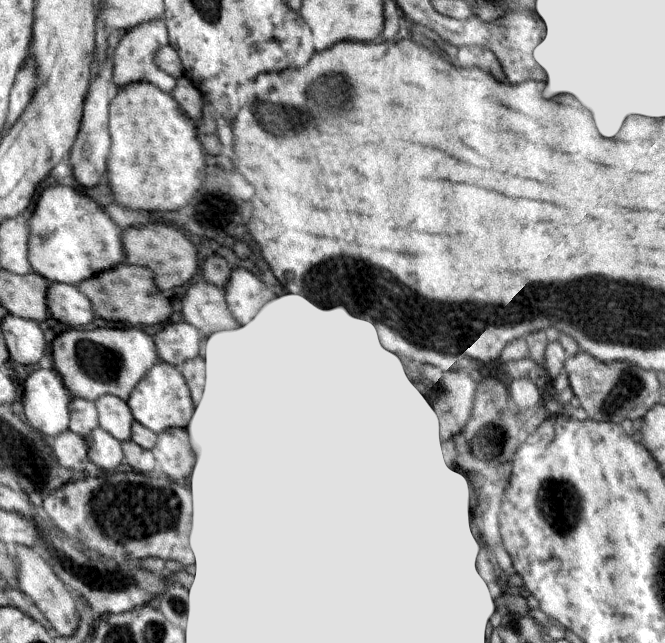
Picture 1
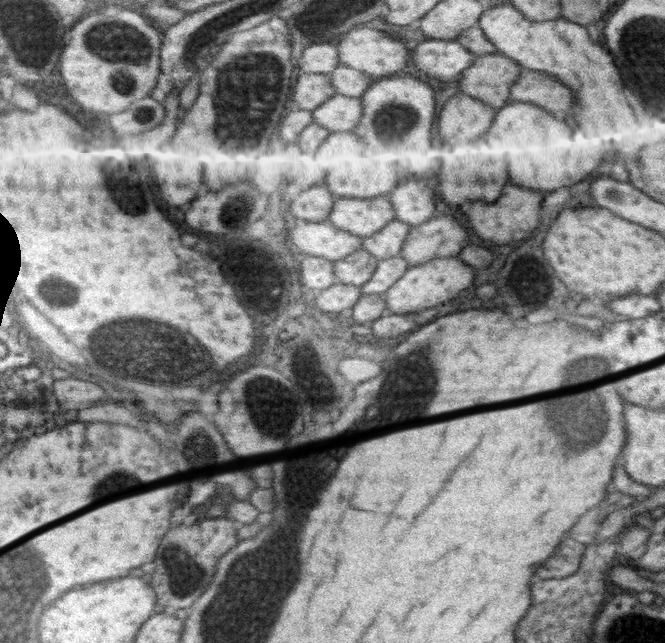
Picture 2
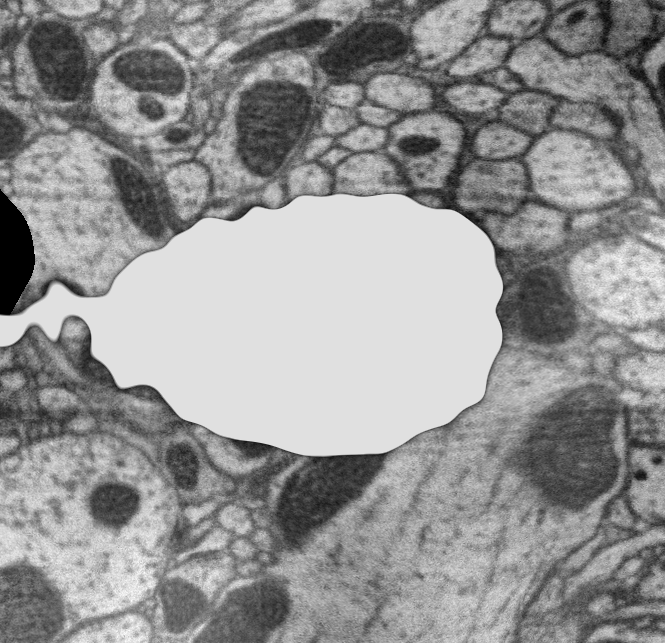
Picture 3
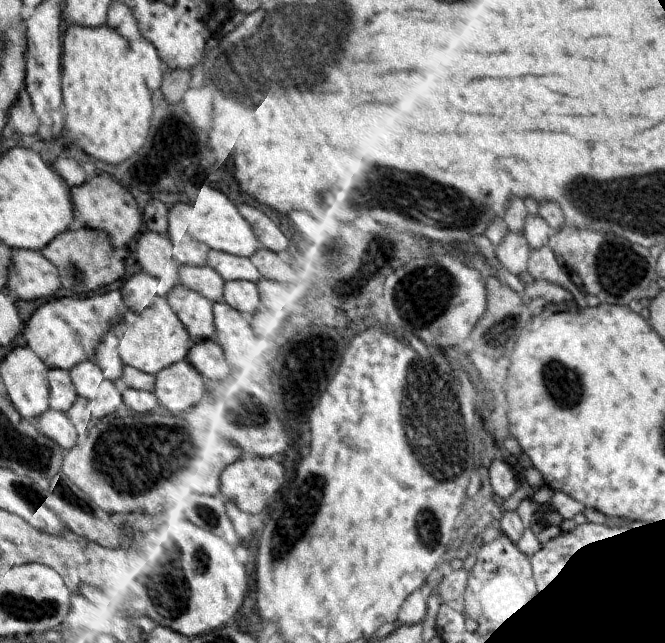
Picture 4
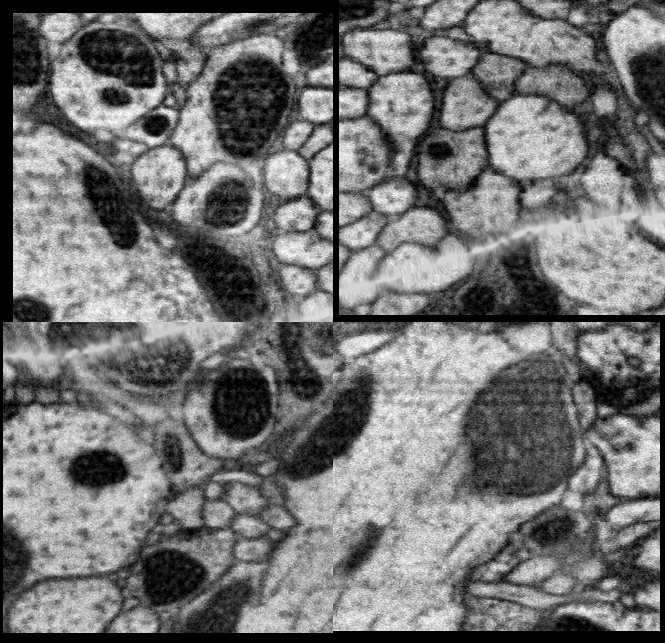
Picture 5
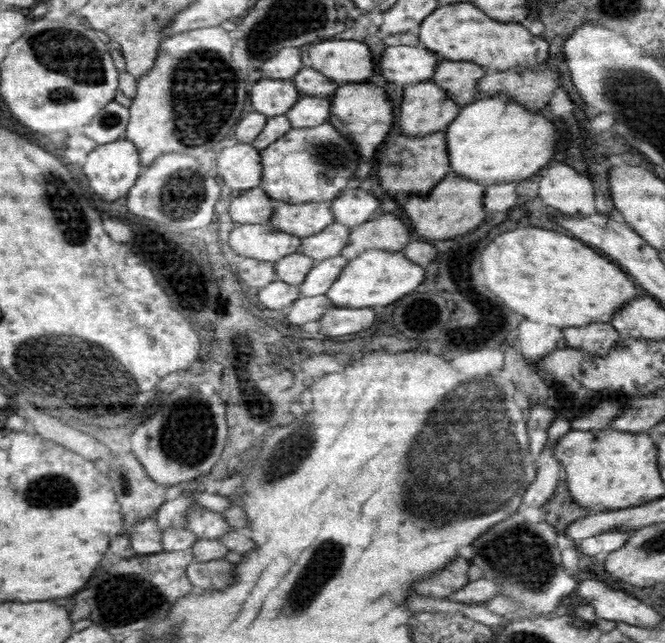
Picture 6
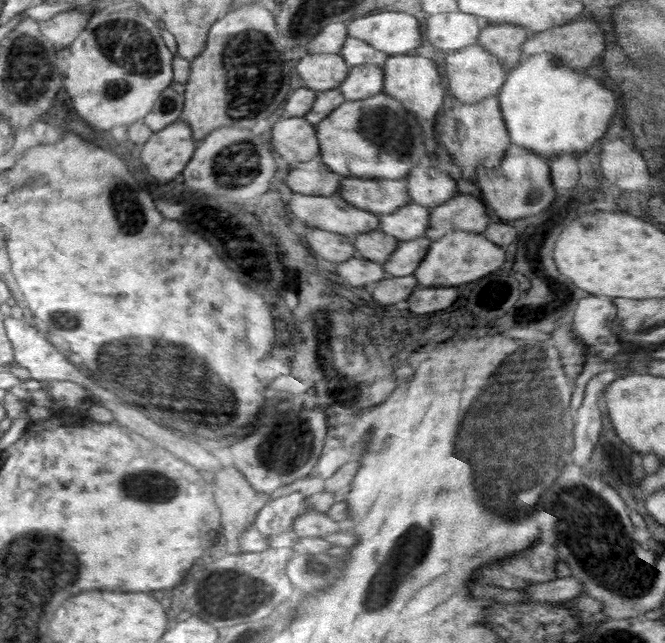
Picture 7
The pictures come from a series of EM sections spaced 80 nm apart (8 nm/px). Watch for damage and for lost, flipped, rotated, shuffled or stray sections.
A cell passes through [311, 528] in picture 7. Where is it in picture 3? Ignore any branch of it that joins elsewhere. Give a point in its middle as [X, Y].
[235, 517]

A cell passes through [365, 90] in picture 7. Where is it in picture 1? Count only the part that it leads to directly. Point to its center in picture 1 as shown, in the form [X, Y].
[114, 415]

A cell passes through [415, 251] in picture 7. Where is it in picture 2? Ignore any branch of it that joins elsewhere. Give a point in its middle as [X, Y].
[387, 272]

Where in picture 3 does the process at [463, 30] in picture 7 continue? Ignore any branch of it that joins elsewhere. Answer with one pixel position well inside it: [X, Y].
[478, 99]

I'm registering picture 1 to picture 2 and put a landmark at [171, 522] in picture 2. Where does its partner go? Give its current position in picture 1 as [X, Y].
[583, 419]

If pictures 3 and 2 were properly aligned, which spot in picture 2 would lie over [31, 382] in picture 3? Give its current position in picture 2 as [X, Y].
[44, 375]

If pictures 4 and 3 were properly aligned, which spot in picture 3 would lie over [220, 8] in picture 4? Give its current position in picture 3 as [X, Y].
[645, 429]

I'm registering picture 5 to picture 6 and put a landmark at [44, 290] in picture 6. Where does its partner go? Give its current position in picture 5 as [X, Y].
[90, 291]

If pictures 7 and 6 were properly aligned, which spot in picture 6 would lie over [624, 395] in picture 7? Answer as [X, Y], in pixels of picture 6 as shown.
[582, 448]

